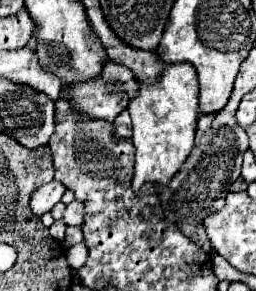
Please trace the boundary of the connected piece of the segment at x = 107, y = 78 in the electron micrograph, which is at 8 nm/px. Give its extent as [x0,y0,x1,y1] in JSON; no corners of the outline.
[67,62,139,122]

